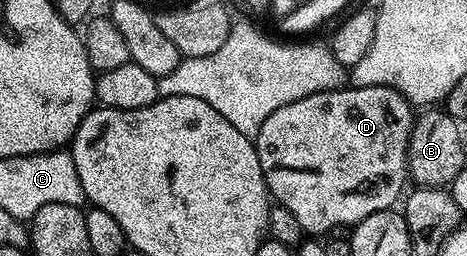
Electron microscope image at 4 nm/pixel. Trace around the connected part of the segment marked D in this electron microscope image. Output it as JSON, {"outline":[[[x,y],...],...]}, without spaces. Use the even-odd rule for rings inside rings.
{"outline":[[[355,86],[317,92],[277,108],[253,139],[268,195],[293,214],[307,236],[327,236],[337,224],[354,226],[373,212],[392,209],[408,181],[407,144],[413,121],[412,103],[388,86]]]}

